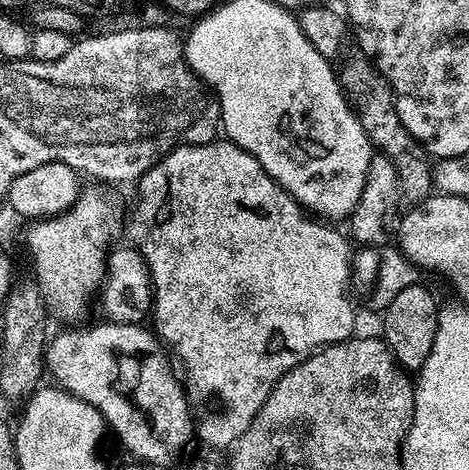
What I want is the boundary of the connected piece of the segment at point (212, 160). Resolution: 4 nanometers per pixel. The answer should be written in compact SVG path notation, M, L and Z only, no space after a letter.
M215 139L206 145L179 145L139 177L136 188L138 198L135 199L134 210L130 213L130 237L146 260L148 281L152 286L153 332L171 354L174 352L182 360L182 369L186 372L184 394L193 424L196 426L196 437L214 449L225 450L233 445L236 439L240 439L244 431L248 431L252 419L256 419L260 407L281 377L295 369L302 361L309 359L319 349L345 341L355 332L354 305L346 294L346 288L351 288L352 285L352 253L346 250L347 238L342 238L330 226L333 224L308 215L307 210L299 205L295 197L281 189L269 177L252 154L245 153L229 139Z

